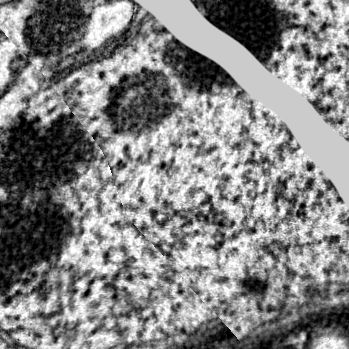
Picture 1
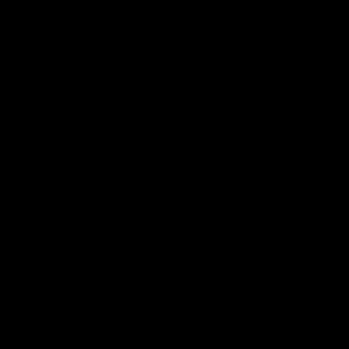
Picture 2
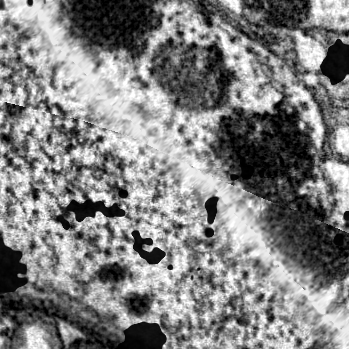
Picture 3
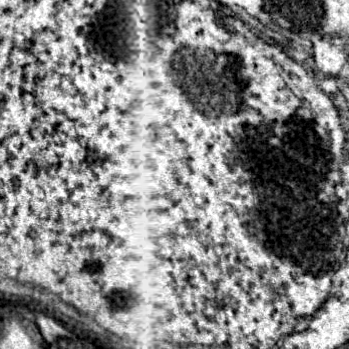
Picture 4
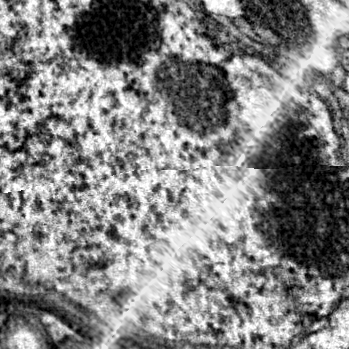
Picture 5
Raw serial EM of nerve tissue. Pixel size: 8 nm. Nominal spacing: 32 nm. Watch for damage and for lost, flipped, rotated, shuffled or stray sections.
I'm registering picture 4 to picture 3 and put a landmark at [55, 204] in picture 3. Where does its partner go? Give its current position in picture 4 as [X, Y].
[36, 199]

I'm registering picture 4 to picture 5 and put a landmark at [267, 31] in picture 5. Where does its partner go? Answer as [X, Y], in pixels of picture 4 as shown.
[282, 20]

